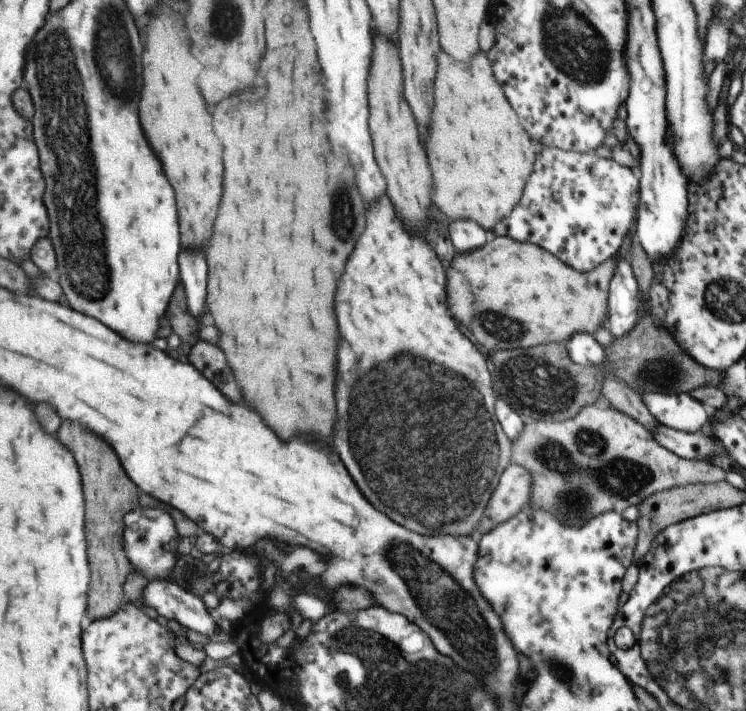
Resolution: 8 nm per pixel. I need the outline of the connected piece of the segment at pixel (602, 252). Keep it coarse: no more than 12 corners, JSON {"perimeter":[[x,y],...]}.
{"perimeter":[[543,147],[493,236],[578,273],[633,224],[637,178],[594,152]]}

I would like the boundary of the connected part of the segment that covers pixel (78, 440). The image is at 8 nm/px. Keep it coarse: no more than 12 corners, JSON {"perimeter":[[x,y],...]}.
{"perimeter":[[81,422],[61,440],[85,476],[91,620],[114,615],[135,571],[122,547],[139,488]]}

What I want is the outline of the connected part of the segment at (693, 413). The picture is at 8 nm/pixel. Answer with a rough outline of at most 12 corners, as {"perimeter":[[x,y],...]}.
{"perimeter":[[687,393],[640,397],[655,422],[694,433],[710,411]]}

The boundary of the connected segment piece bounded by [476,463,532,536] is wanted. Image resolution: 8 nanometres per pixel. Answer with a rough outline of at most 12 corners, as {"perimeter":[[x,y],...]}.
{"perimeter":[[509,464],[476,528],[483,536],[527,504],[531,470]]}

